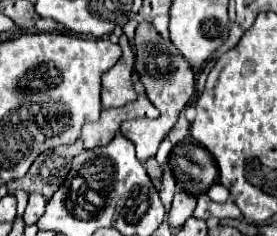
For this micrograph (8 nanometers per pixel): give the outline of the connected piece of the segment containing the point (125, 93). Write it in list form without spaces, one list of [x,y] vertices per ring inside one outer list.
[[[120,36],[120,46],[122,46],[122,58],[108,72],[104,72],[104,78],[102,78],[104,108],[126,106],[128,102],[134,102],[138,98],[132,82],[132,70],[136,62],[132,44],[126,36]]]

